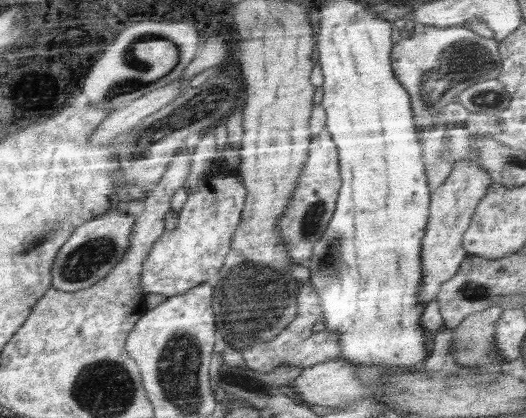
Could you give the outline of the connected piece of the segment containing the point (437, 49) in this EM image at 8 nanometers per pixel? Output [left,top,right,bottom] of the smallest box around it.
[394,23,502,133]

